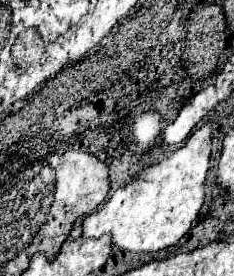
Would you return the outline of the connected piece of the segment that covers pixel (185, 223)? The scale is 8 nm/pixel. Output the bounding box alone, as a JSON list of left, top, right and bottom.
[82,123,210,253]

